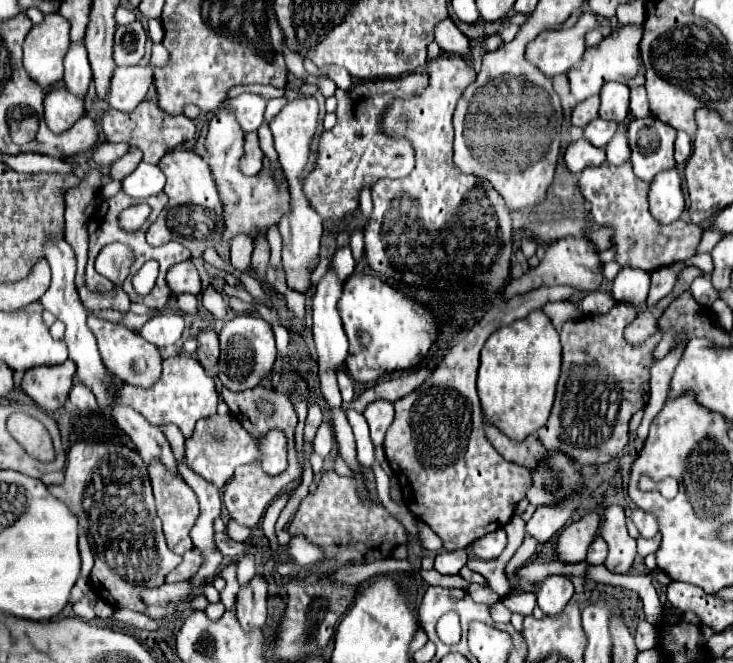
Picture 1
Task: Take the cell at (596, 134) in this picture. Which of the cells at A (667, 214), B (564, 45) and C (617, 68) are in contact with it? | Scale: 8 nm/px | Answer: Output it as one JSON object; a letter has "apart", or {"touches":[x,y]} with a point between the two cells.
{"A":"apart","B":"apart","C":"apart"}

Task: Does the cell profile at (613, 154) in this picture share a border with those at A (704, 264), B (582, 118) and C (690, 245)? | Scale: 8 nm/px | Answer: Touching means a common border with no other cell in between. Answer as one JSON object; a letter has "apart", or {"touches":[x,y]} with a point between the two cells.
{"A":"apart","B":"apart","C":{"touches":[615,164]}}

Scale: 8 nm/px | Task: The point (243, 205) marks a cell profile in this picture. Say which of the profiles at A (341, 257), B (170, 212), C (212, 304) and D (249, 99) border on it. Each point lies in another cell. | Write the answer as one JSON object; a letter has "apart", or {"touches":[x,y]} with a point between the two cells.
{"A":"apart","B":{"touches":[219,196]},"C":"apart","D":{"touches":[236,117]}}

